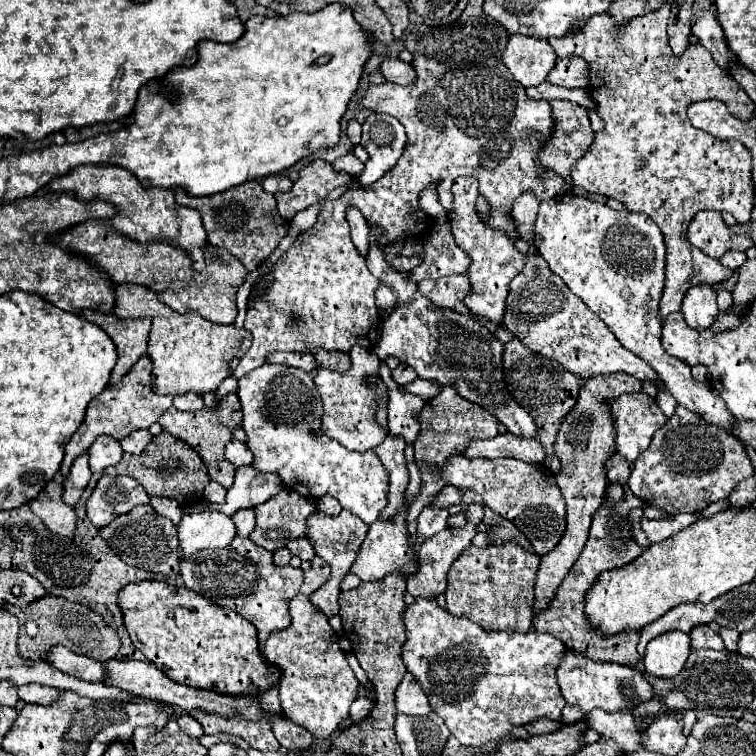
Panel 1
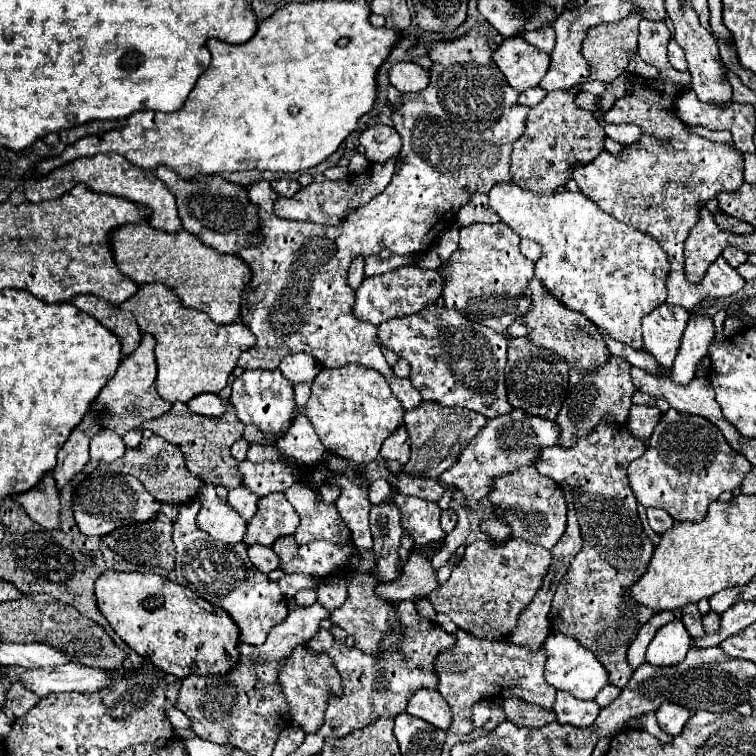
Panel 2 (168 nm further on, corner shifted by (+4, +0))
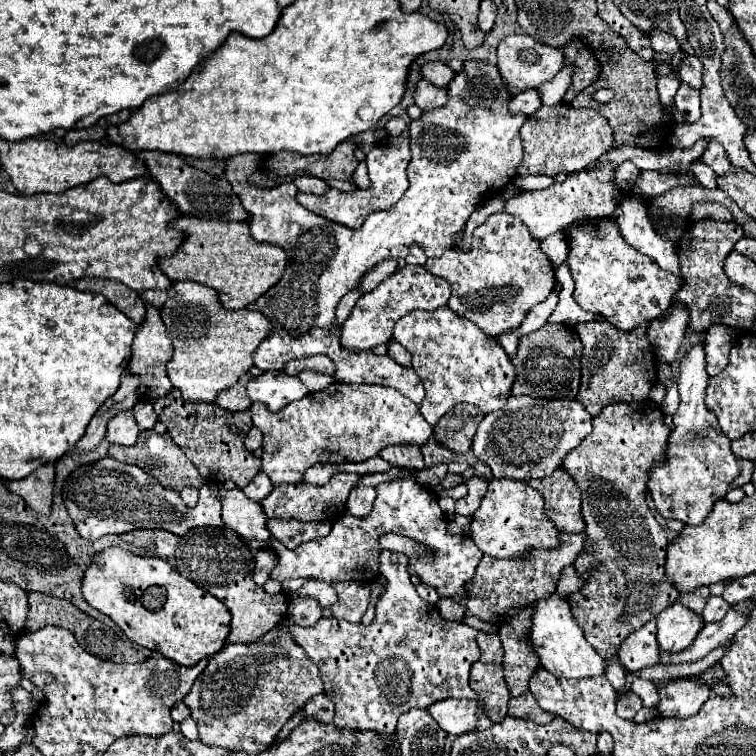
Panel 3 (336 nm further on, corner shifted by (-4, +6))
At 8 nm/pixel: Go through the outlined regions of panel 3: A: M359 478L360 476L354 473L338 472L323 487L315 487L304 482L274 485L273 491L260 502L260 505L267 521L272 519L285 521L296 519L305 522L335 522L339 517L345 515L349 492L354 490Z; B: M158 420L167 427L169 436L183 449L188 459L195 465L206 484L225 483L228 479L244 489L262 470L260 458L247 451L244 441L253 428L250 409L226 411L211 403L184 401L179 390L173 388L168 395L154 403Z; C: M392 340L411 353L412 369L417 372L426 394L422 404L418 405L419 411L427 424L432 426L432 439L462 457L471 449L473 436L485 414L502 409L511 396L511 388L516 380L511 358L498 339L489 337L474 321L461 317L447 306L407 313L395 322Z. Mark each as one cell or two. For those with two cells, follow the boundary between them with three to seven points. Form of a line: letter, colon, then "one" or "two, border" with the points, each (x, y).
A: one
B: one
C: two, border (484, 414), (472, 403), (458, 402), (432, 426)

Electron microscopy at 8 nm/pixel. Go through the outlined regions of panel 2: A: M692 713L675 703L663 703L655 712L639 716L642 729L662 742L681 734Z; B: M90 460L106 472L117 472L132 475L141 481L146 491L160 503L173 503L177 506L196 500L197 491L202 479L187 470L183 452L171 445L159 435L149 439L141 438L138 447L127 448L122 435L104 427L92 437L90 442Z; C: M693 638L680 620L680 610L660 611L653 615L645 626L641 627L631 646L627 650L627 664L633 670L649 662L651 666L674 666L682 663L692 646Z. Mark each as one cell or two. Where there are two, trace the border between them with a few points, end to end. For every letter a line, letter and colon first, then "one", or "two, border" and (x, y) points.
A: two, border (654, 712), (653, 714), (658, 726), (672, 737)
B: two, border (128, 448), (113, 461), (101, 461), (98, 464)
C: two, border (679, 620), (674, 619), (665, 622), (654, 633), (645, 651), (645, 657), (648, 661)

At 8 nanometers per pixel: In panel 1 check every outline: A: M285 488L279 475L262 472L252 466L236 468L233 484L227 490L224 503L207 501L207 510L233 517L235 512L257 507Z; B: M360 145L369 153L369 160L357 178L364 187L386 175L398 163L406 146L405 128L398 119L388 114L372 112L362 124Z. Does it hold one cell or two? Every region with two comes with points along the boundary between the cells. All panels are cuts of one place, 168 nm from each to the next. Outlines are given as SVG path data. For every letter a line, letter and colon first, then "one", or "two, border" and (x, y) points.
A: one
B: one

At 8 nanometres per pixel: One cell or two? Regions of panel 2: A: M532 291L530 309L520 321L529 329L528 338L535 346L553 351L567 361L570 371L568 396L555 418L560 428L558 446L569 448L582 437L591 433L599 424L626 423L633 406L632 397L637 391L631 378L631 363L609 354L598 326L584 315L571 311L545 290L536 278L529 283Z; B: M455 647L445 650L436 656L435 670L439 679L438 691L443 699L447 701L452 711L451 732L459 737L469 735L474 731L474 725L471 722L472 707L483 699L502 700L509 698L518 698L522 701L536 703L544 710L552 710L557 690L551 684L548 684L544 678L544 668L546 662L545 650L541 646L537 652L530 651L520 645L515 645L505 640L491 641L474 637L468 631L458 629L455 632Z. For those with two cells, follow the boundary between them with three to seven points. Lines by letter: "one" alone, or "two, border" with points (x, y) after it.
A: two, border (610, 355), (602, 365), (593, 369), (570, 368)
B: one

